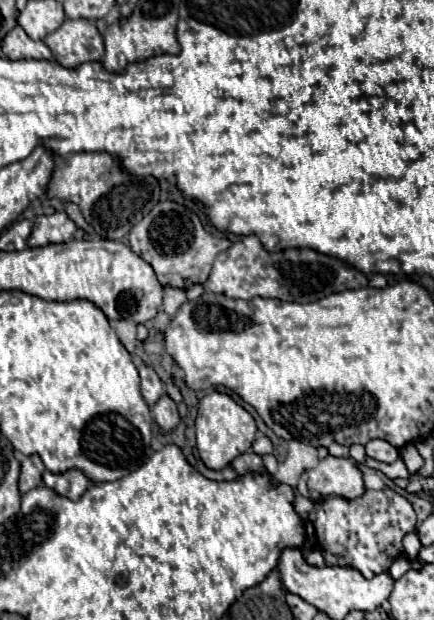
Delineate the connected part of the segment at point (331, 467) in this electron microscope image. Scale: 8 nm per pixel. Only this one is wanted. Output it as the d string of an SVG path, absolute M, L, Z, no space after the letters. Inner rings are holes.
M327 455L315 469L307 469L301 475L297 491L313 501L321 501L331 495L357 499L365 493L365 485L359 467L351 459Z

